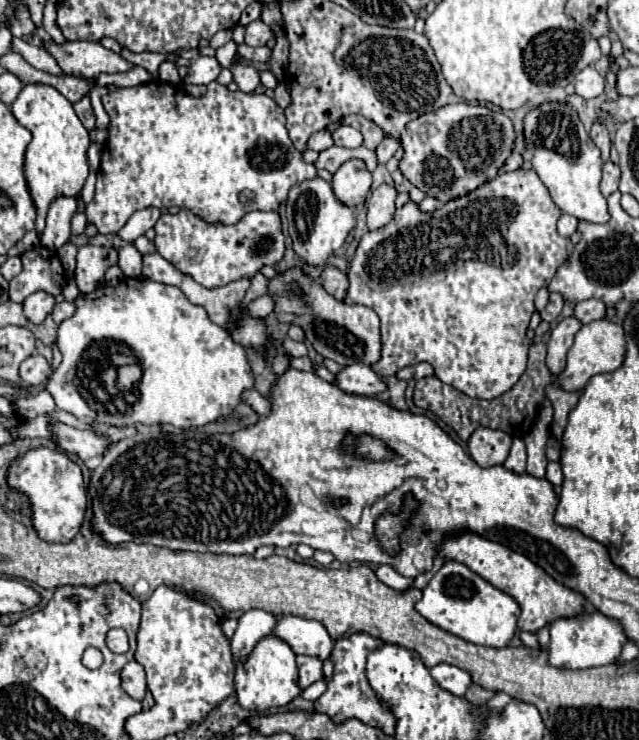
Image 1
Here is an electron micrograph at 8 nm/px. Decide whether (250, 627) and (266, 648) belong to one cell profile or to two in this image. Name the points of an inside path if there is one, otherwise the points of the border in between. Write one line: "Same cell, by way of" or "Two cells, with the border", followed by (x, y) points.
Two cells, with the border (236, 664), (247, 661), (257, 643), (263, 637), (271, 634)

